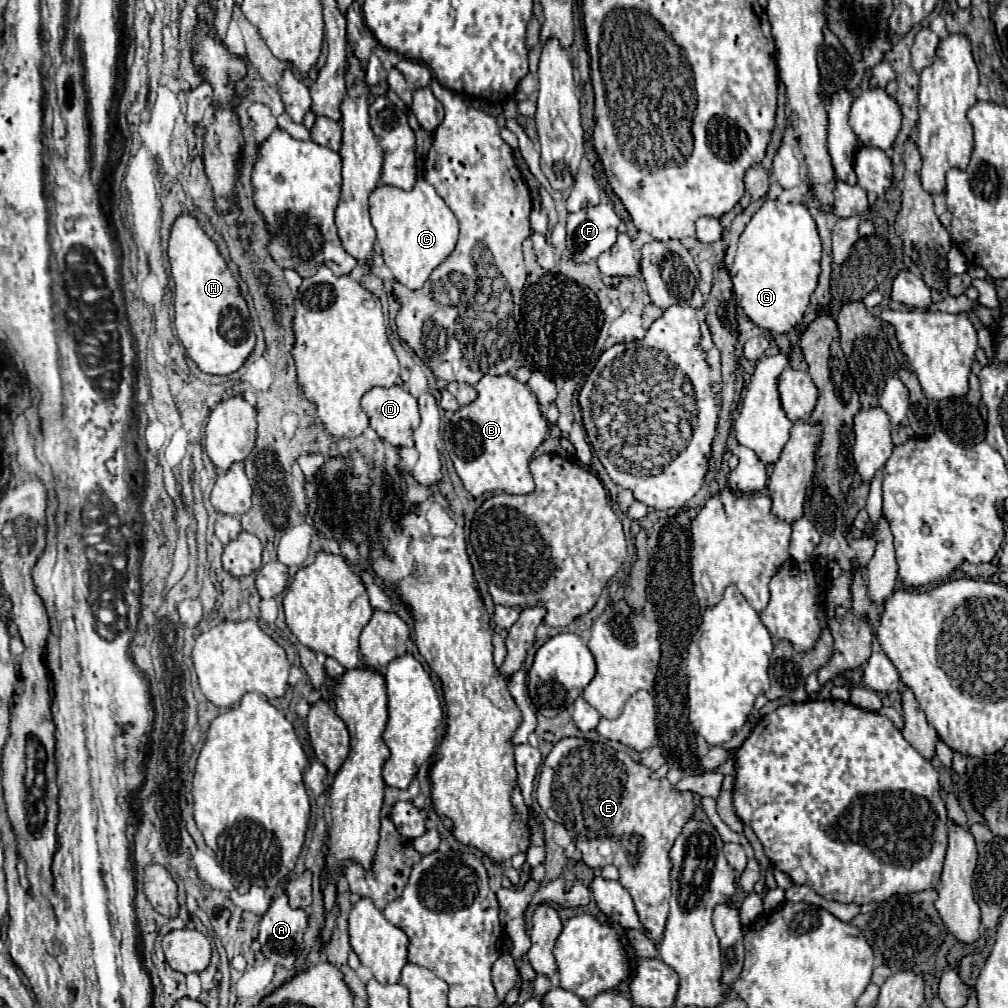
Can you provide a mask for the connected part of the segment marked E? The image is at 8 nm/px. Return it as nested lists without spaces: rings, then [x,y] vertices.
[[[563,738],[553,746],[553,750],[543,762],[537,784],[537,802],[551,820],[561,820],[571,834],[575,832],[575,846],[581,850],[583,862],[591,870],[605,868],[609,864],[619,870],[621,886],[631,894],[637,914],[649,930],[647,936],[659,942],[661,930],[665,930],[665,918],[669,914],[671,896],[673,862],[669,858],[669,850],[675,838],[679,836],[683,824],[695,814],[697,800],[693,792],[675,792],[665,778],[657,780],[651,776],[651,768],[643,766],[639,760],[631,758],[629,752],[615,748],[613,744],[585,738]]]

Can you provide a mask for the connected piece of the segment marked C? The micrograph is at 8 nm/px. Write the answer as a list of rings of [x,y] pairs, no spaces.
[[[417,180],[411,192],[379,184],[371,192],[369,214],[383,250],[385,266],[393,272],[395,280],[409,290],[421,288],[429,274],[443,264],[455,248],[459,234],[457,218],[427,180]]]

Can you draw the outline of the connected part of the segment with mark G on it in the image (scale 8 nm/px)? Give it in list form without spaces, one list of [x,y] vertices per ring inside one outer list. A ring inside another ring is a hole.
[[[765,200],[737,242],[731,280],[741,310],[761,328],[783,334],[805,314],[821,274],[821,242],[815,220],[803,204]]]

